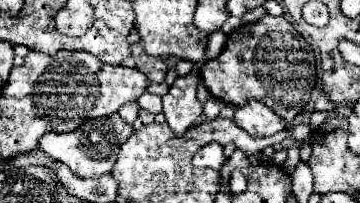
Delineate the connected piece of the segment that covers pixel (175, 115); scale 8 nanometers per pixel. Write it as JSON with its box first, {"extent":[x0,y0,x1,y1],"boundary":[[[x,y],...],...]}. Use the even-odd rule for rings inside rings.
{"extent":[163,64,203,135],"boundary":[[[194,64],[189,75],[179,77],[169,87],[169,93],[163,95],[163,113],[175,135],[185,133],[197,121],[197,117],[203,113],[203,107],[195,97],[197,76],[203,64]]]}

